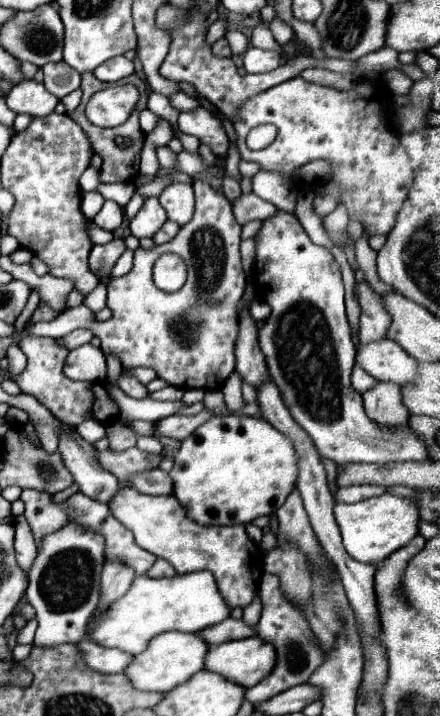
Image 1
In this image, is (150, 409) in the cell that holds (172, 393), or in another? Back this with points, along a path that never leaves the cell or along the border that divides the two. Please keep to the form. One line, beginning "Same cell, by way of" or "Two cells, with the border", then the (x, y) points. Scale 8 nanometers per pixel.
Two cells, with the border (150, 396), (154, 400), (159, 401), (181, 401)

